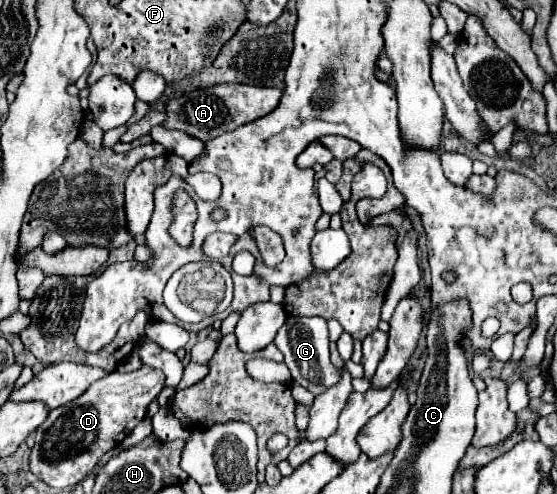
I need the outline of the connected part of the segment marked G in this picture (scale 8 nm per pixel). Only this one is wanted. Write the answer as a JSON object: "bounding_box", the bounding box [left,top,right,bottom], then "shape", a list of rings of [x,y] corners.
{"bounding_box":[275,316,339,396],"shape":[[[287,316],[285,324],[277,332],[275,346],[283,352],[285,364],[291,370],[295,382],[311,390],[317,396],[317,386],[333,386],[339,380],[339,368],[329,360],[329,330],[327,322],[317,316]]]}

